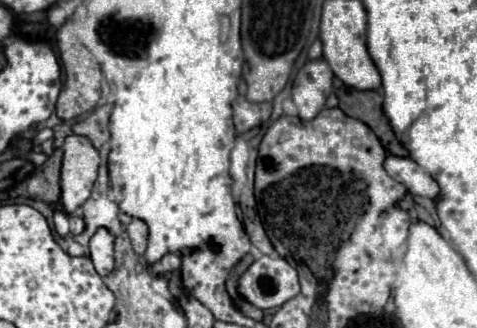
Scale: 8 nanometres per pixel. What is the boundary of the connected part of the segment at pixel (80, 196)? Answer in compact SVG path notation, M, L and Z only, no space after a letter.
M67 135L63 151L61 203L63 211L71 213L91 195L91 187L99 169L99 153L83 135Z

